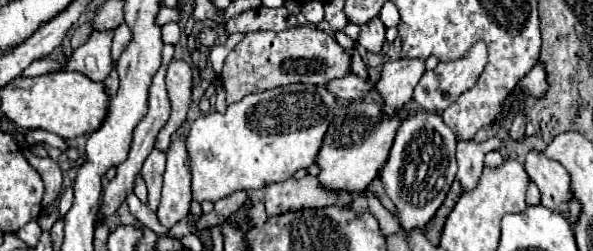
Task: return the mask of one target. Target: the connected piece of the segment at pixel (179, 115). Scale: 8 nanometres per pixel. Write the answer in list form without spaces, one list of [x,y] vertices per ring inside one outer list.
[[[172,60],[166,70],[166,88],[172,102],[170,120],[160,130],[154,148],[160,152],[168,150],[171,136],[180,128],[186,118],[186,110],[190,106],[190,92],[192,92],[192,68],[184,60]]]

